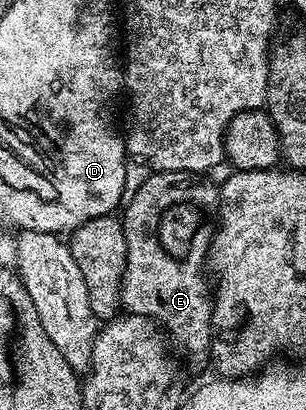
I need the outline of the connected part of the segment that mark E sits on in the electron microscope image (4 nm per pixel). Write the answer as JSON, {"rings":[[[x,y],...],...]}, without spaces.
{"rings":[[[161,170],[159,172],[149,173],[149,178],[137,188],[127,199],[123,207],[122,221],[124,223],[124,235],[126,236],[126,268],[124,269],[124,279],[120,285],[120,305],[128,314],[137,314],[143,318],[151,320],[172,342],[189,358],[192,362],[208,362],[210,351],[214,341],[214,327],[212,325],[212,298],[210,297],[210,282],[204,279],[204,270],[206,274],[206,259],[209,257],[212,249],[212,236],[214,233],[213,223],[208,223],[208,213],[217,209],[220,201],[220,192],[215,185],[211,186],[208,182],[203,182],[203,177],[186,170]]]}

